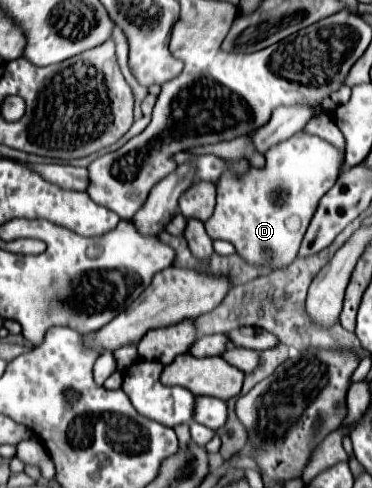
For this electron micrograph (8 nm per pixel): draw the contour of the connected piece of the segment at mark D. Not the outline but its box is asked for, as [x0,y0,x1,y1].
[205,132,341,268]

